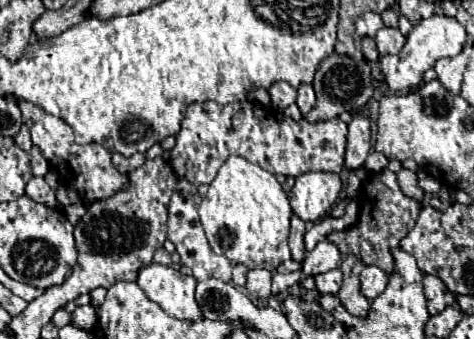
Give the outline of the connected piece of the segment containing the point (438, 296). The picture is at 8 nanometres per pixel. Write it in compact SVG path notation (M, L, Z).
M425 275L423 277L423 287L425 287L427 307L429 307L429 313L431 315L441 313L447 305L453 305L455 303L455 295L435 275Z

